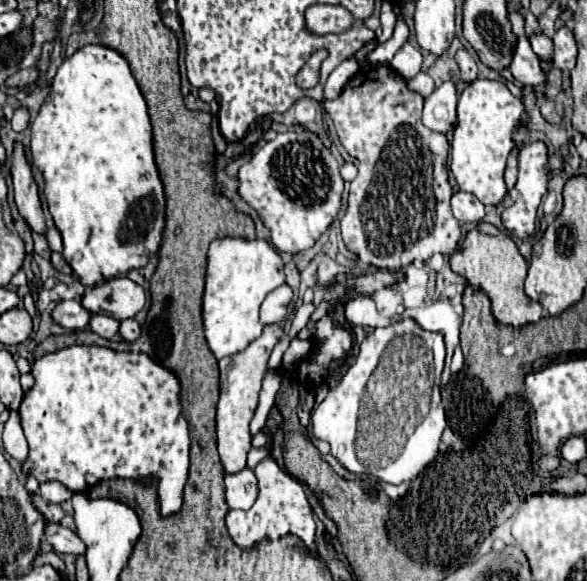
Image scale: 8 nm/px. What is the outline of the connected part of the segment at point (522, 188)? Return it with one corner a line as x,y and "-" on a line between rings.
527,142
521,148
519,154
519,180
517,180
517,200
501,212
501,222
509,236
513,238
529,238
535,232
535,214
537,206
547,192
547,182
549,182
549,156
547,156
547,146
543,142

